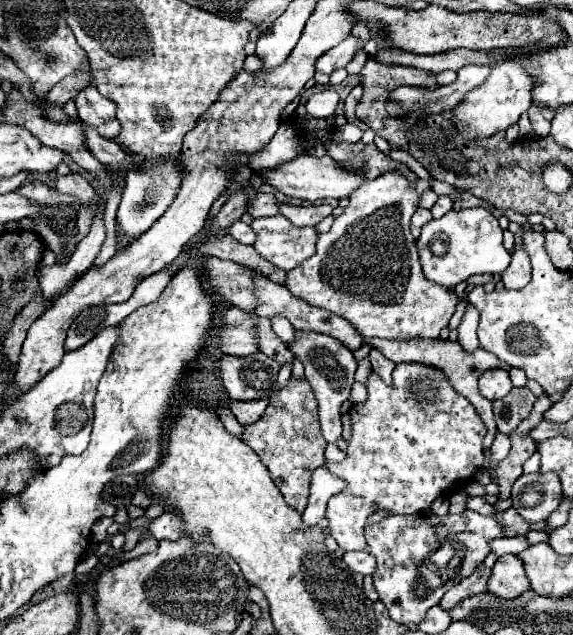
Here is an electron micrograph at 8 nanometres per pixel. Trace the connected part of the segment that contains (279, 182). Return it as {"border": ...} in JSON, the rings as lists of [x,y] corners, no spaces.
{"border":[[[310,154],[296,156],[294,160],[278,164],[276,168],[270,168],[270,170],[260,170],[260,172],[254,170],[254,174],[262,174],[266,178],[266,184],[270,184],[272,188],[276,188],[278,192],[282,192],[286,196],[302,198],[302,200],[310,200],[310,202],[322,200],[322,198],[336,198],[336,200],[348,198],[364,182],[362,174],[344,170],[330,156],[316,158],[316,156],[310,156]]]}

